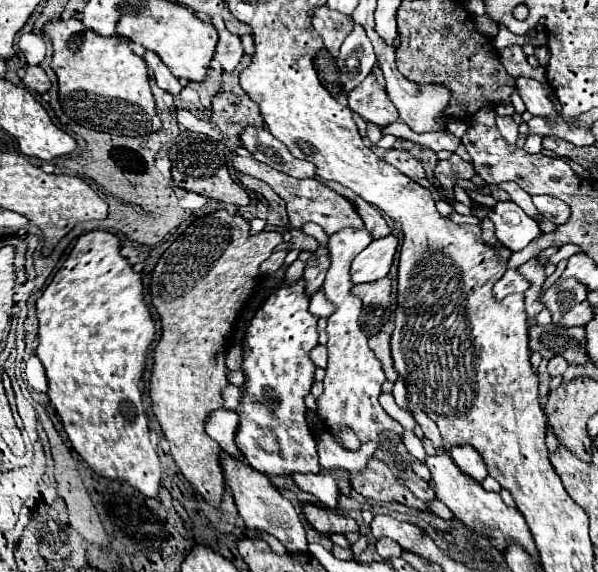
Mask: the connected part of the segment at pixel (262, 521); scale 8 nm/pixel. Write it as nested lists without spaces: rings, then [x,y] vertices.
[[[221,456],[221,468],[223,468],[225,484],[231,488],[231,494],[235,498],[237,512],[245,520],[245,526],[251,534],[255,534],[255,532],[273,534],[287,548],[287,552],[305,552],[307,550],[305,530],[303,530],[303,524],[301,524],[297,512],[293,510],[291,502],[287,498],[283,498],[271,486],[271,482],[265,474],[257,472],[249,464],[243,464],[239,458],[231,458],[231,456]]]

